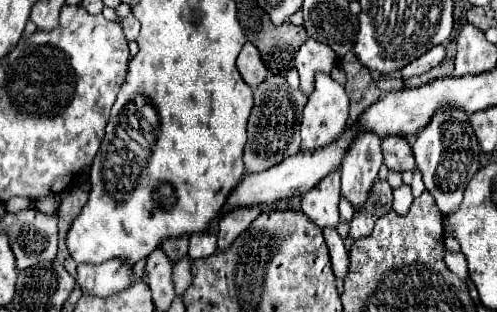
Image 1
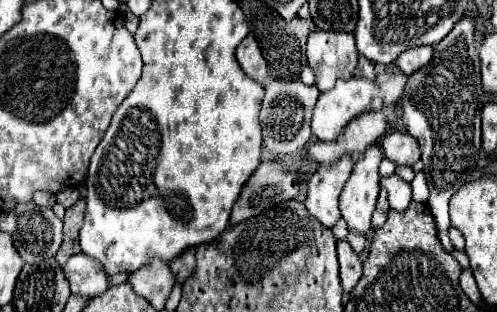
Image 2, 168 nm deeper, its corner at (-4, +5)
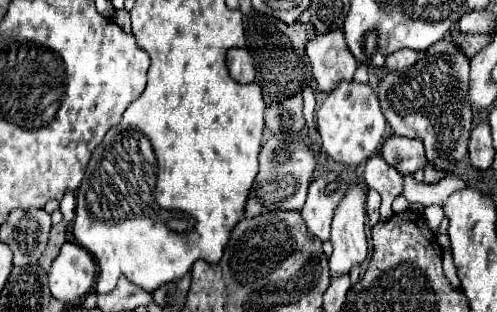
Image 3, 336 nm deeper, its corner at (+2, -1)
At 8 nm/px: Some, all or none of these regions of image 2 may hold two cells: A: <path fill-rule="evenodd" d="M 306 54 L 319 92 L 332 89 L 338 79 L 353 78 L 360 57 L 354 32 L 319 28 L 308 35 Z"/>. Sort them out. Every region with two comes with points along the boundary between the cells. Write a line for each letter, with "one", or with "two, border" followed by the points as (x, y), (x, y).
A: one

